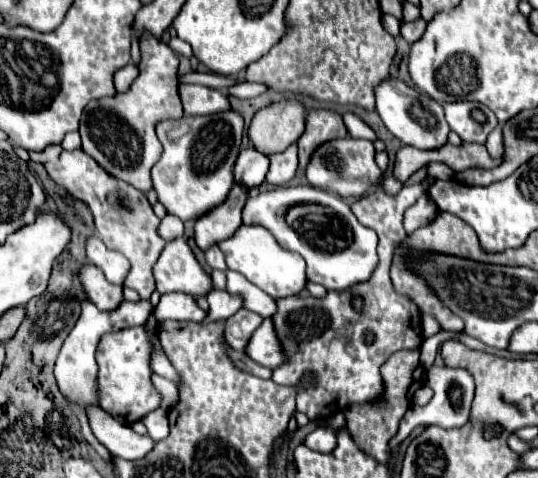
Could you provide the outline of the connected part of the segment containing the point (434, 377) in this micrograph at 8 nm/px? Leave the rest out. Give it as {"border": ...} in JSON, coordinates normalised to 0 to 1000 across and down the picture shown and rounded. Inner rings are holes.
{"border":[[[803,766],[792,774],[792,803],[807,816],[803,837],[792,849],[777,849],[777,854],[758,854],[758,862],[751,866],[736,912],[725,925],[727,941],[732,941],[743,925],[751,908],[762,908],[777,887],[799,891],[822,891],[822,895],[848,895],[866,887],[870,866],[874,866],[874,845],[881,837],[881,787],[862,774],[862,770],[833,770],[833,766]]]}

